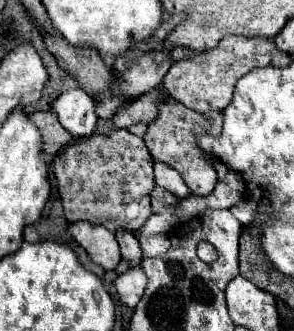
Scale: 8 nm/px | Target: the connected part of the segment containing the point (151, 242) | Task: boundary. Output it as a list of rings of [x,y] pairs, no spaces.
[[[134,232],[134,234],[136,234],[136,238],[144,250],[144,256],[160,256],[170,246],[168,236],[142,236],[140,232]]]

